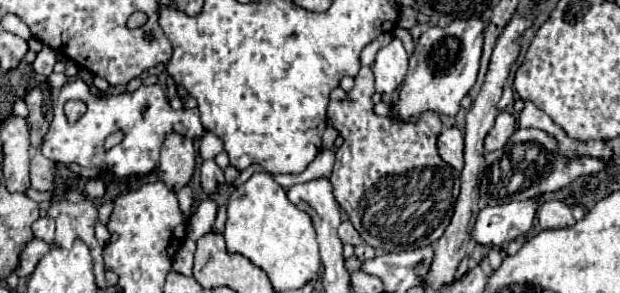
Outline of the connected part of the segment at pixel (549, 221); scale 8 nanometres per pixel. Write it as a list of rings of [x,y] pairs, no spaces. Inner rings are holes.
[[[548,199],[538,209],[538,223],[542,229],[566,229],[574,225],[572,209],[558,199]]]

